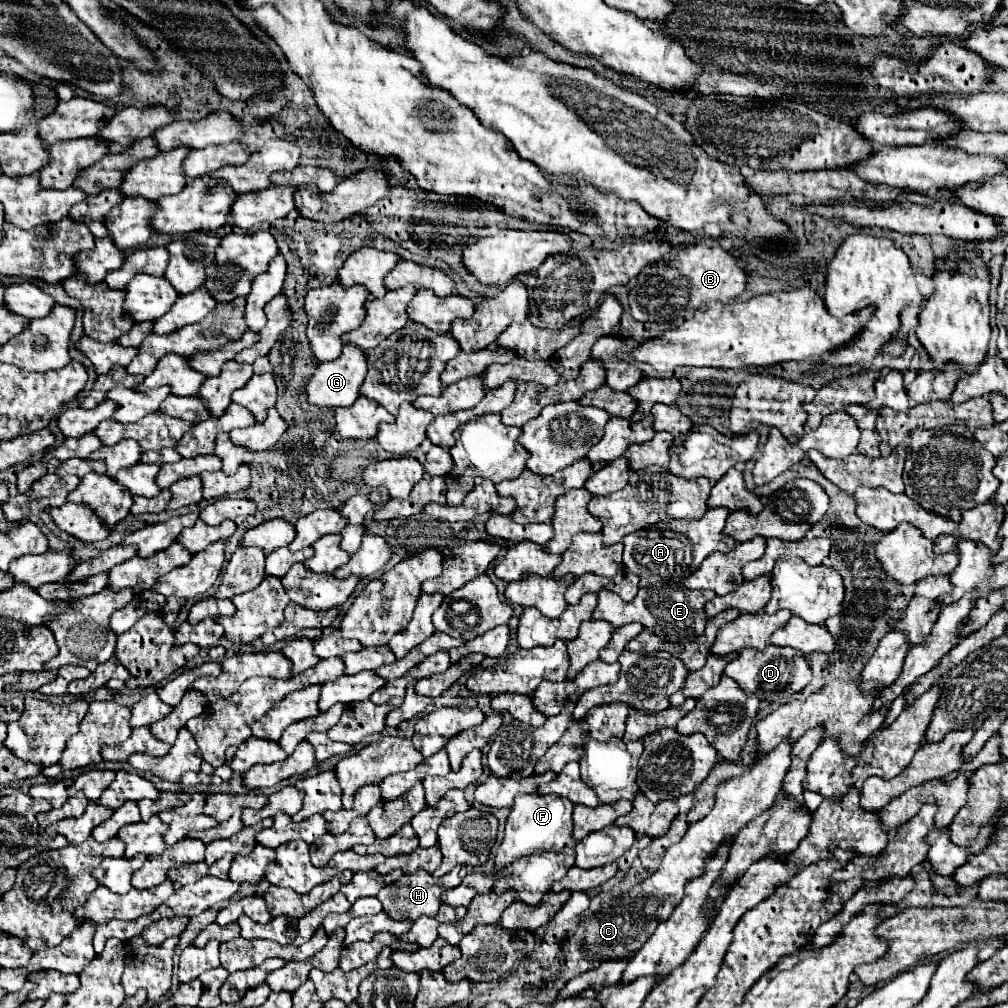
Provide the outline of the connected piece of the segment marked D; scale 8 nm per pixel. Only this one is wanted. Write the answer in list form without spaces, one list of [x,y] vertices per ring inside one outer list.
[[[766,646],[762,652],[760,650],[750,650],[744,648],[736,660],[732,660],[726,670],[726,676],[738,682],[738,686],[744,690],[744,694],[752,694],[760,700],[766,702],[780,702],[786,700],[792,694],[798,694],[804,690],[804,686],[812,680],[810,664],[806,658],[792,648],[780,648],[780,646]]]

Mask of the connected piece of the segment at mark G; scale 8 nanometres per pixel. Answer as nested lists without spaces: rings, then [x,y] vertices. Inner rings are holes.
[[[346,344],[340,358],[318,364],[314,376],[306,384],[308,402],[324,408],[352,406],[364,378],[366,354],[354,344]]]

